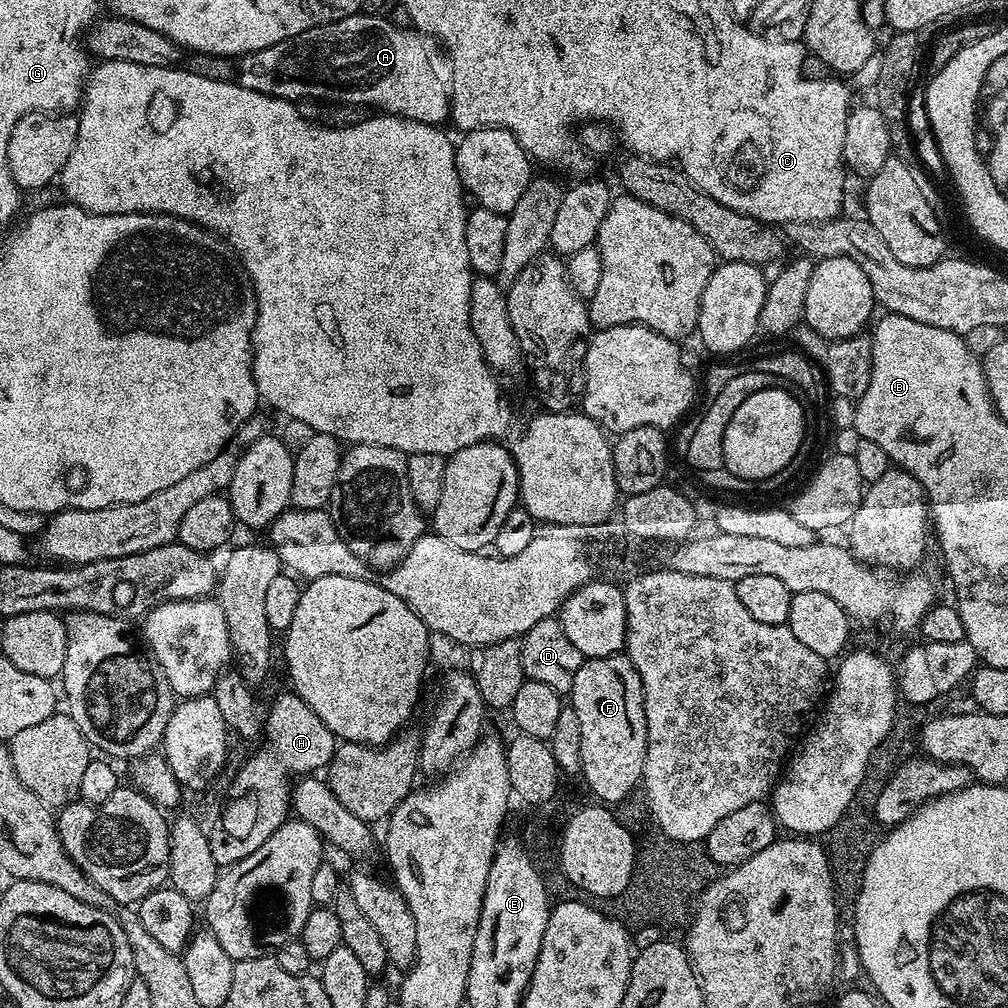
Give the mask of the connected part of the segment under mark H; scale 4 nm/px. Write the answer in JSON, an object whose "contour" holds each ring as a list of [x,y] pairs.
{"contour":[[[287,690],[272,705],[267,705],[266,715],[262,720],[262,739],[255,745],[256,753],[241,766],[236,772],[236,777],[232,780],[232,785],[228,788],[228,797],[224,800],[224,805],[220,808],[220,817],[213,822],[212,828],[208,832],[210,842],[210,854],[214,854],[214,862],[217,866],[231,866],[237,864],[242,858],[254,854],[278,826],[282,826],[290,816],[290,785],[294,778],[303,778],[309,774],[316,774],[327,769],[332,763],[332,755],[336,749],[338,738],[306,706],[306,702],[297,696],[295,691]]]}

